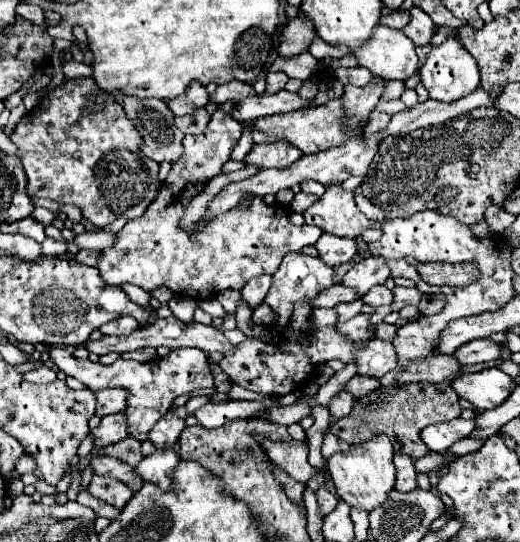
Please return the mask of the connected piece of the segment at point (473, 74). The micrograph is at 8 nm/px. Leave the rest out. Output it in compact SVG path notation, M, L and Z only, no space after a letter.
M452 37L430 51L424 67L420 69L420 77L428 95L444 103L452 103L452 99L458 99L460 95L468 95L468 91L474 91L480 85L480 71L474 57L462 47L458 39Z

